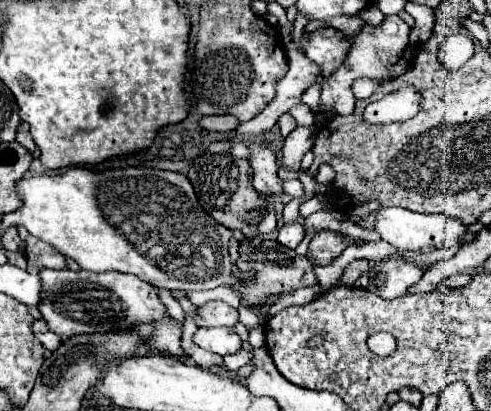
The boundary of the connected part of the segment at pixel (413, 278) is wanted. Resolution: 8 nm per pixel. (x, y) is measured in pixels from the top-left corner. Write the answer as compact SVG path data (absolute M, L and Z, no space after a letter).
M392 258L392 260L376 262L368 272L370 276L368 290L374 292L376 296L382 296L384 300L390 300L406 294L408 288L422 278L422 274L424 274L422 268L404 260Z

